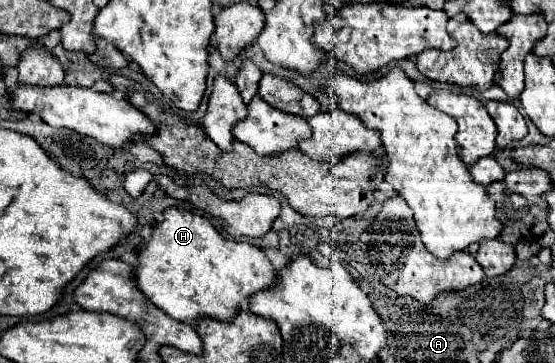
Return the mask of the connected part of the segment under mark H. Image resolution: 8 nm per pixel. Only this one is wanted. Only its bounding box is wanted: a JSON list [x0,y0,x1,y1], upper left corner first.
[133,207,275,321]

